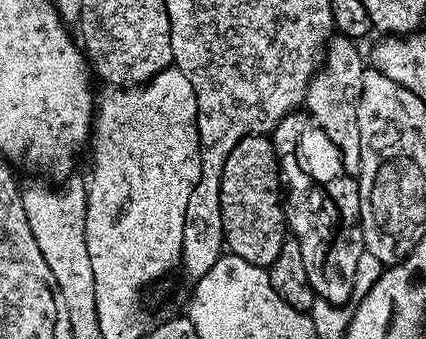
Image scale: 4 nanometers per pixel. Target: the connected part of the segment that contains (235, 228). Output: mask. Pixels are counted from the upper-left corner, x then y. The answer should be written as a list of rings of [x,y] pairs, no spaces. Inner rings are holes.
[[[247,135],[238,141],[238,145],[234,145],[230,157],[226,157],[224,180],[220,182],[220,194],[226,208],[224,213],[224,241],[227,250],[236,252],[237,255],[244,257],[246,263],[253,268],[254,266],[261,267],[261,269],[271,267],[272,262],[276,260],[280,252],[279,246],[275,242],[272,244],[271,239],[280,241],[285,238],[285,235],[283,229],[280,228],[282,207],[272,207],[272,211],[264,211],[264,199],[270,197],[272,203],[282,203],[275,149],[268,135]]]

